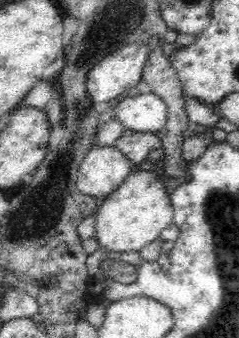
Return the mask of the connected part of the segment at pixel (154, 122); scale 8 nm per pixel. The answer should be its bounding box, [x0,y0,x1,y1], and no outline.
[114,91,167,133]

